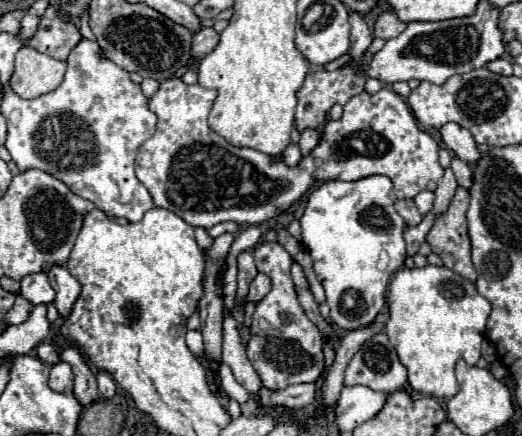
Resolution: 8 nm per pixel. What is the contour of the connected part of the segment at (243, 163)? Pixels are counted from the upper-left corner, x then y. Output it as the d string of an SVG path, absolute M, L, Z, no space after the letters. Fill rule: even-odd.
M176 77L162 81L158 93L150 99L150 109L158 115L158 129L140 147L136 157L136 177L150 191L154 205L176 213L192 227L210 229L224 221L248 225L268 221L290 209L312 187L314 181L358 181L370 175L386 175L394 183L396 199L414 199L424 189L434 191L438 179L444 173L444 169L438 163L438 141L418 127L406 101L400 95L396 95L390 87L384 87L374 95L360 93L352 97L344 105L342 117L338 121L330 119L324 125L320 143L314 147L310 155L302 157L294 169L290 169L284 161L262 151L242 147L236 149L224 137L212 133L212 129L208 127L208 113L214 105L216 95L218 93L214 89L186 85L182 79Z

